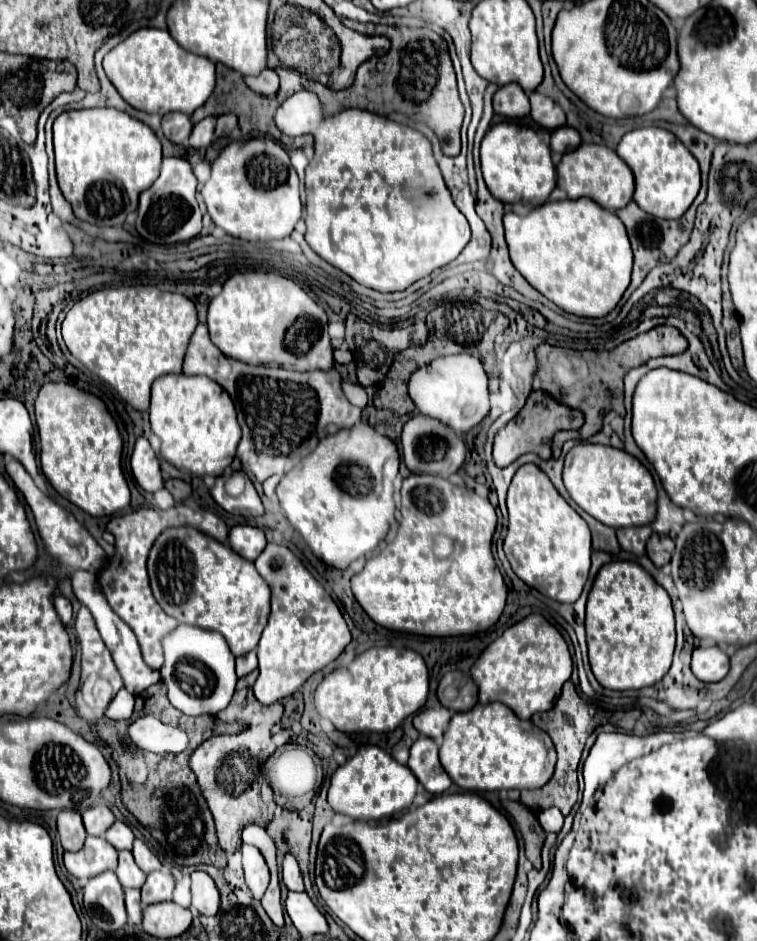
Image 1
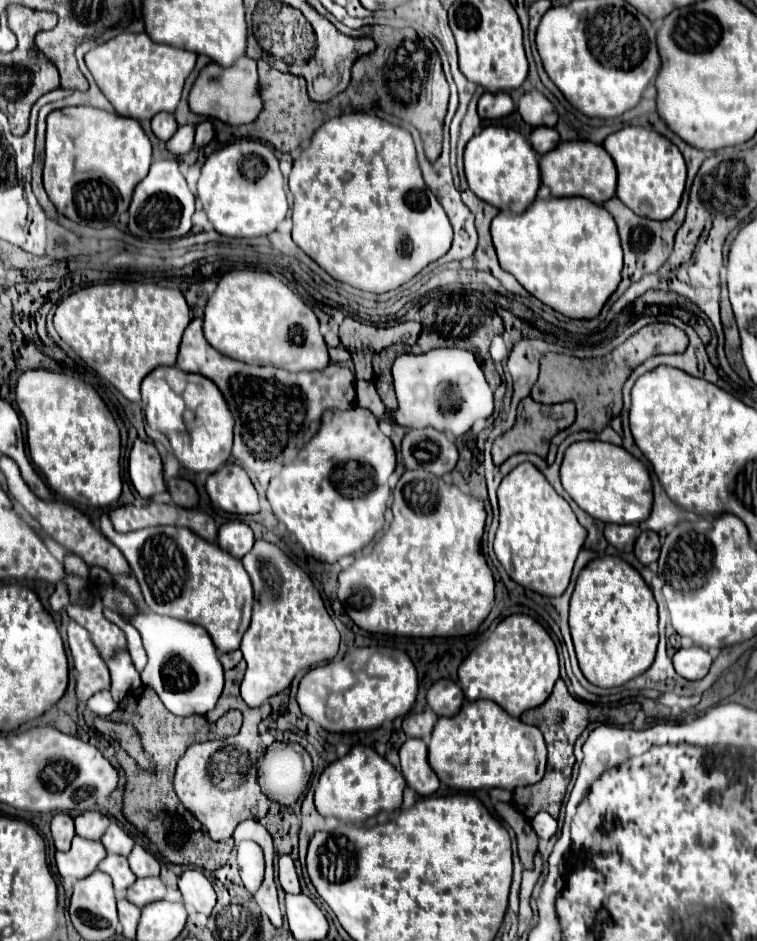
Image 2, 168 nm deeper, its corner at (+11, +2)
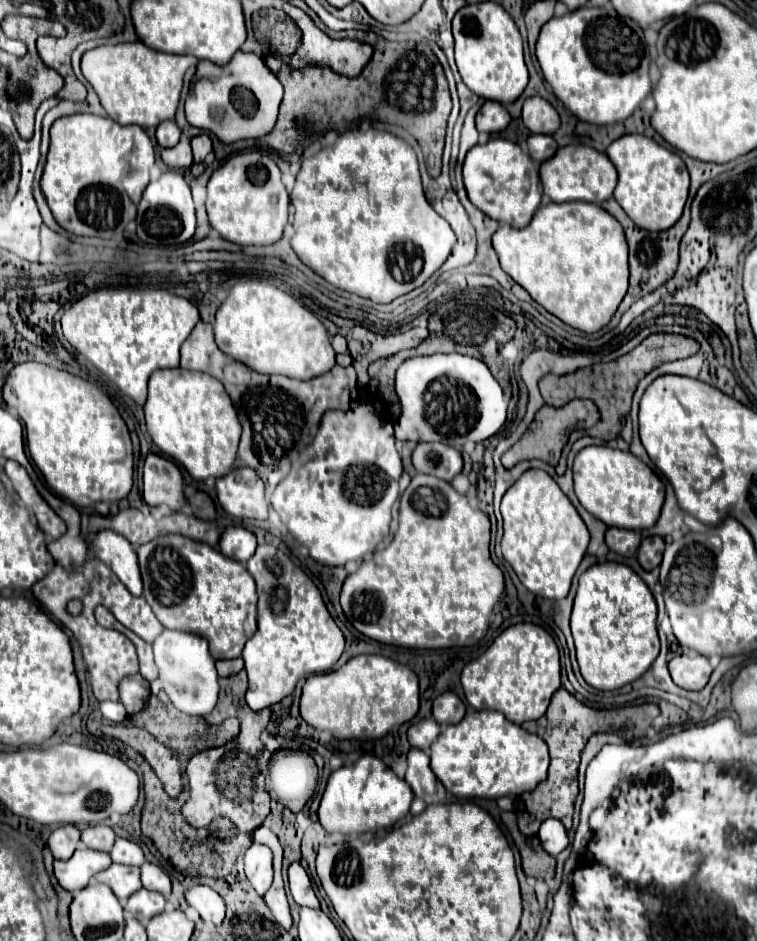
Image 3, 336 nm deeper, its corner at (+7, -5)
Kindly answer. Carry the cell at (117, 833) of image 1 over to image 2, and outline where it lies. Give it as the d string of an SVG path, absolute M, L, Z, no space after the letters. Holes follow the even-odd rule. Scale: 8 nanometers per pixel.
M111 824L107 828L107 832L101 836L101 842L105 846L107 852L113 852L113 854L121 854L121 856L127 856L133 848L133 840L117 826L117 824Z

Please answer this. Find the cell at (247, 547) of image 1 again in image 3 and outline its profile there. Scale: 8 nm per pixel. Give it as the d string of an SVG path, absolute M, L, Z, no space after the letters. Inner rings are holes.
M231 525L221 533L221 541L219 541L221 553L239 563L247 563L247 559L255 553L255 547L257 547L255 535L245 527Z

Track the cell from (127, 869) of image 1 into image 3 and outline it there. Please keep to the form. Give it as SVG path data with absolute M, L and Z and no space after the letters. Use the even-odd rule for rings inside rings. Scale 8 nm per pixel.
M113 863L109 869L95 875L95 879L109 885L111 891L117 895L117 899L121 901L121 905L127 903L129 895L133 895L135 891L141 889L139 867L127 867L127 865Z

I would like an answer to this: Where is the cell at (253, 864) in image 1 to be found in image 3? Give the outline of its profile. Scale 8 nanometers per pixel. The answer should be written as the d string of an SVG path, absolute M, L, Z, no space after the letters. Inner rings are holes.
M253 843L245 851L245 875L259 895L265 895L267 889L271 887L271 881L273 881L271 861L273 861L271 849L259 843Z

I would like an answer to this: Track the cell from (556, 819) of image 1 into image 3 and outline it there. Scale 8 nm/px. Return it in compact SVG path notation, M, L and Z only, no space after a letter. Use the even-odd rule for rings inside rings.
M559 819L543 821L539 829L539 839L541 839L541 847L553 857L557 857L569 845L567 829L563 827L563 823L559 823Z

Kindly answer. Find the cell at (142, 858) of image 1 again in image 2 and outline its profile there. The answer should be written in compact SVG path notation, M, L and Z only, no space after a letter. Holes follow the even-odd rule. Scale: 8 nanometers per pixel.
M139 844L133 846L133 850L127 858L129 858L129 866L135 876L139 876L139 878L159 876L159 862L149 852L145 852Z

